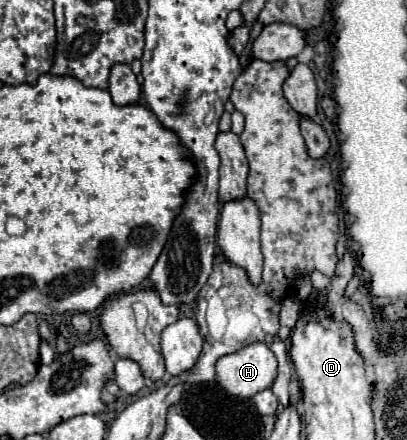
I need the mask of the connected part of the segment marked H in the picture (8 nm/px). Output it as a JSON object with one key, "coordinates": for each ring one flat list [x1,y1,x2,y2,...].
{"coordinates":[[252,343,246,345,244,349,224,355,218,359,216,363,216,377,220,381,220,385,234,397,254,397,256,393,272,387,274,379,276,379,276,357,270,351,270,347,266,343]]}

